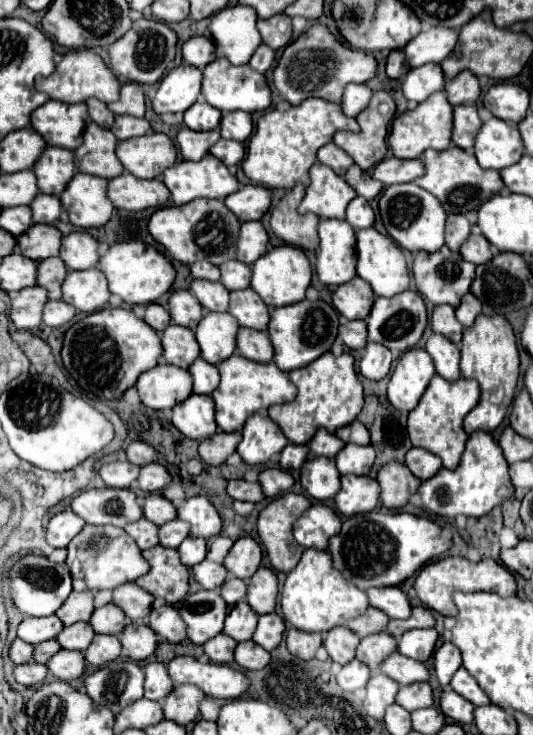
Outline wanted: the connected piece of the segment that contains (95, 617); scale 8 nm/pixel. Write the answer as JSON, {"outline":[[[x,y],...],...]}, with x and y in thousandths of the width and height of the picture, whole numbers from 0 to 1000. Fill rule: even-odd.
{"outline":[[[199,822],[176,830],[169,849],[180,863],[225,863],[225,857],[236,852],[236,835],[221,824]]]}

